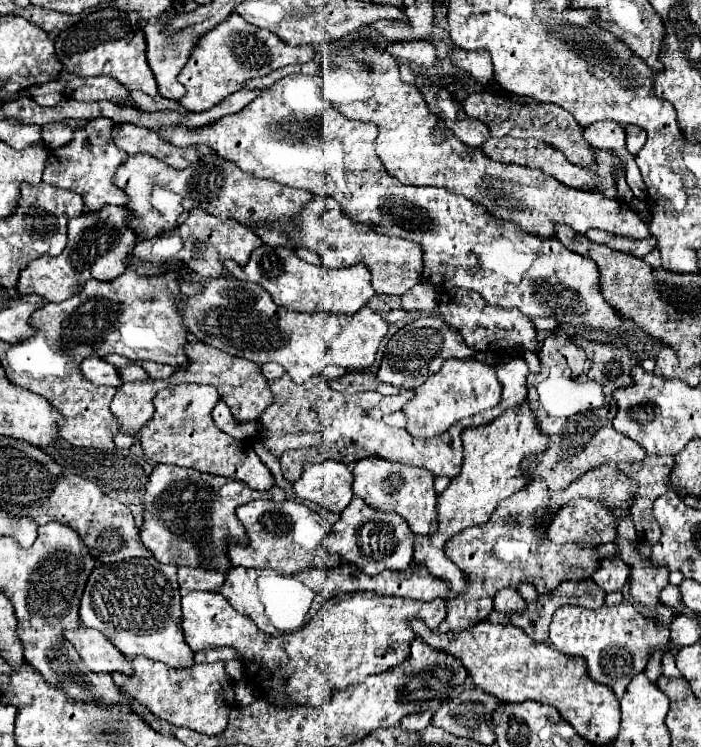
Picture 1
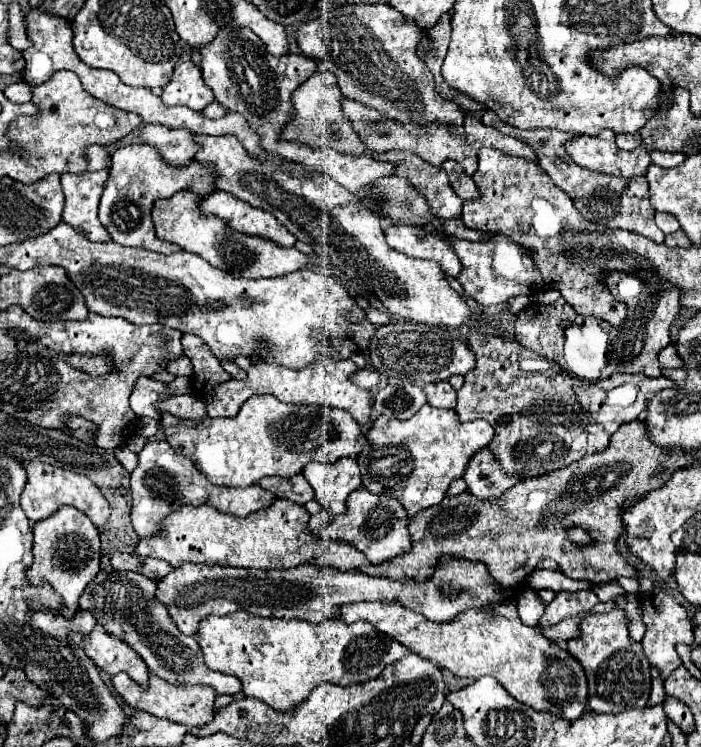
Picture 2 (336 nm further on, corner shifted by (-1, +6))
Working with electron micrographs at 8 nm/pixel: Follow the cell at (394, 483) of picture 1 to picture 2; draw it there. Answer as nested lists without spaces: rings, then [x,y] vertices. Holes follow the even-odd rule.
[[[424,405],[406,421],[376,417],[366,431],[368,447],[358,455],[362,485],[372,493],[396,497],[410,517],[438,505],[454,479],[460,479],[468,461],[494,437],[494,427],[486,419],[462,423],[454,409],[436,409]]]

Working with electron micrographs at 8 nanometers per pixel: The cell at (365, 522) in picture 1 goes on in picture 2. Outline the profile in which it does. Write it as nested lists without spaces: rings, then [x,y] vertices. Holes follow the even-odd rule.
[[[366,487],[356,489],[348,497],[348,509],[344,515],[332,515],[332,527],[338,529],[340,541],[352,543],[358,551],[366,555],[372,565],[380,565],[390,557],[398,557],[408,553],[410,549],[410,535],[408,535],[408,515],[404,507],[394,497],[374,495]]]

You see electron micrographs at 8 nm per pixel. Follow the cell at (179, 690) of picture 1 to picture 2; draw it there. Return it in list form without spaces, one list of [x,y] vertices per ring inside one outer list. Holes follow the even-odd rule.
[[[126,673],[114,675],[112,677],[112,685],[114,685],[116,693],[130,707],[134,707],[138,711],[146,711],[146,713],[150,713],[154,717],[176,721],[176,723],[182,723],[182,725],[188,725],[188,727],[202,727],[202,725],[210,723],[212,717],[214,717],[216,693],[210,687],[202,687],[202,685],[196,685],[196,687],[176,687],[176,685],[168,683],[168,681],[162,681],[154,673],[150,673],[150,687],[148,689],[142,689],[140,685],[134,685],[134,681]]]

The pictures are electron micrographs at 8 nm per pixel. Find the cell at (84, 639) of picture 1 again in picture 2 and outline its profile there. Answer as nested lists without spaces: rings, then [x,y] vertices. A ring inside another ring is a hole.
[[[94,629],[90,635],[72,635],[72,639],[86,651],[94,665],[104,669],[108,675],[126,673],[142,689],[148,689],[148,667],[124,641],[104,633],[102,629]]]

